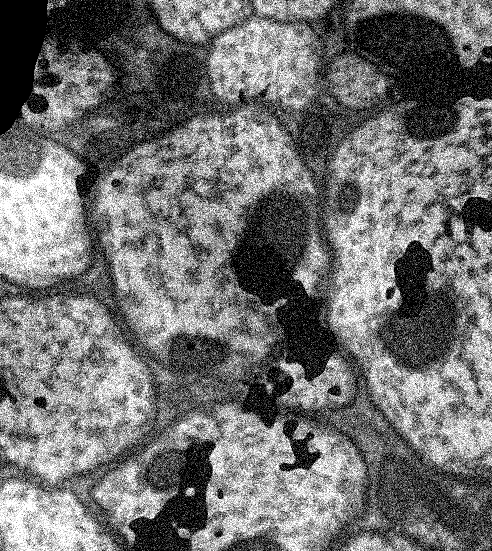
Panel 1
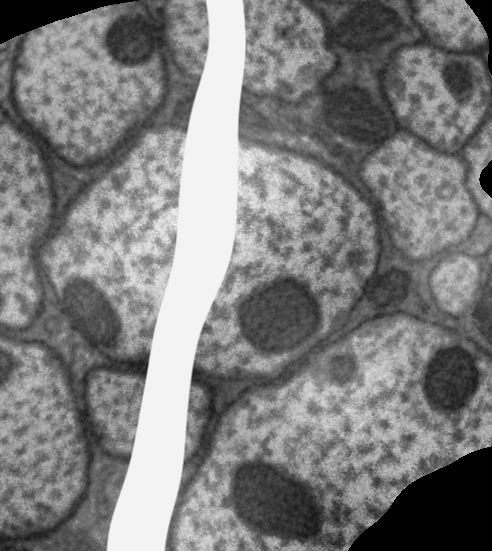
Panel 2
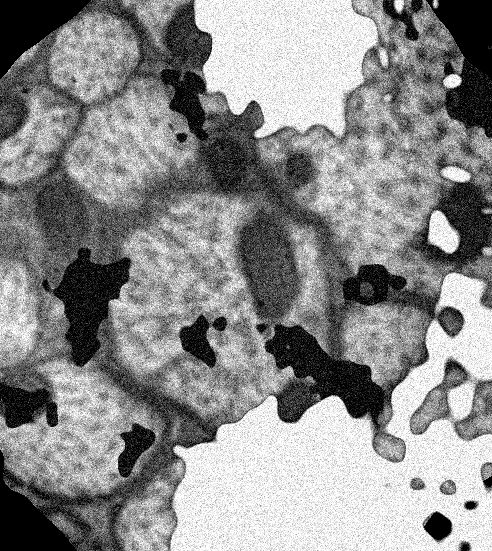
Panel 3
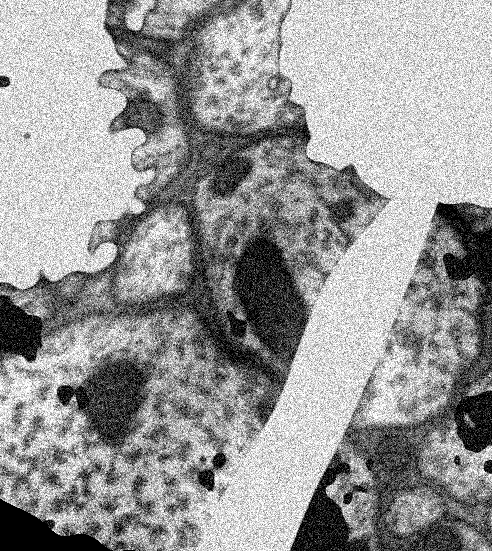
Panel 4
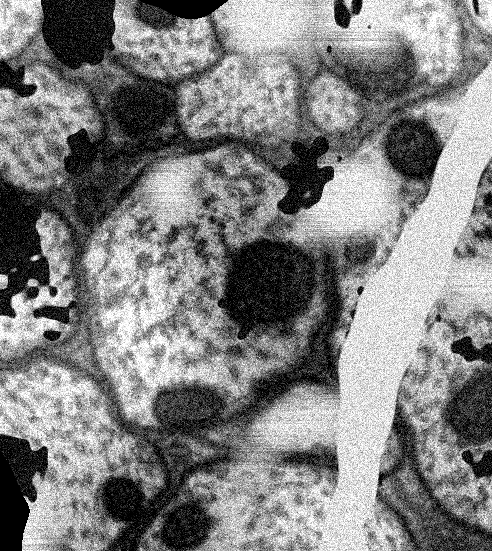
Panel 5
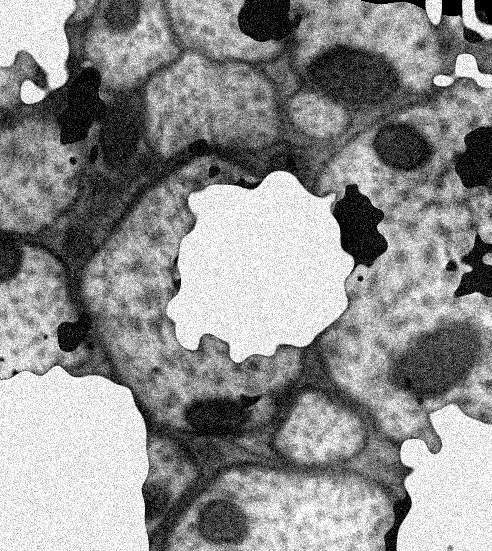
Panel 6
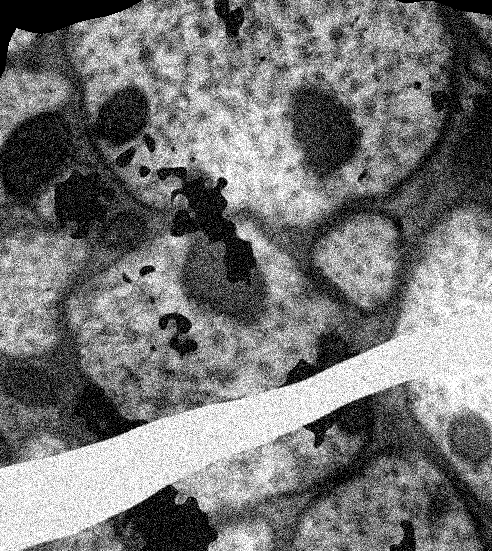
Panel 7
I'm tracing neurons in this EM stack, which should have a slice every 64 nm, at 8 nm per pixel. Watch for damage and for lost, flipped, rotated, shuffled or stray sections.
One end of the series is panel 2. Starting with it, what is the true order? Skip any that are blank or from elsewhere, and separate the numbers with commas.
2, 5, 6, 7, 1, 3, 4

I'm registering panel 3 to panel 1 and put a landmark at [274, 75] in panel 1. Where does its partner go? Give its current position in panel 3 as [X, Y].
[145, 145]

